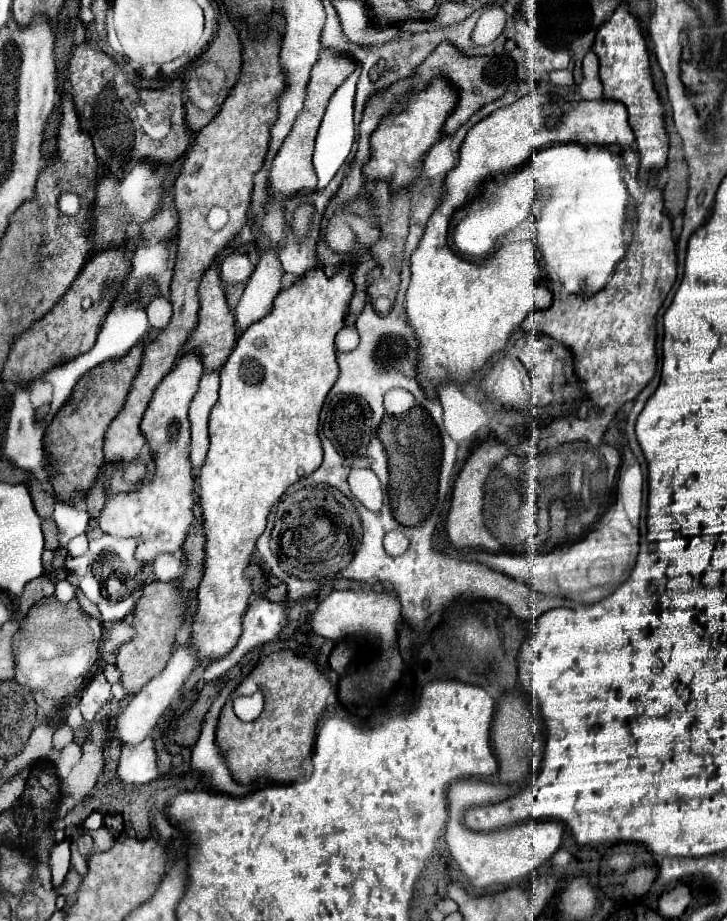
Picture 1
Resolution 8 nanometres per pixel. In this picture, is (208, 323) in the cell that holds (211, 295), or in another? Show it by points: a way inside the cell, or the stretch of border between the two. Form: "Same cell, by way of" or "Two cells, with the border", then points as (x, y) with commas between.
Same cell, by way of (206, 309)

